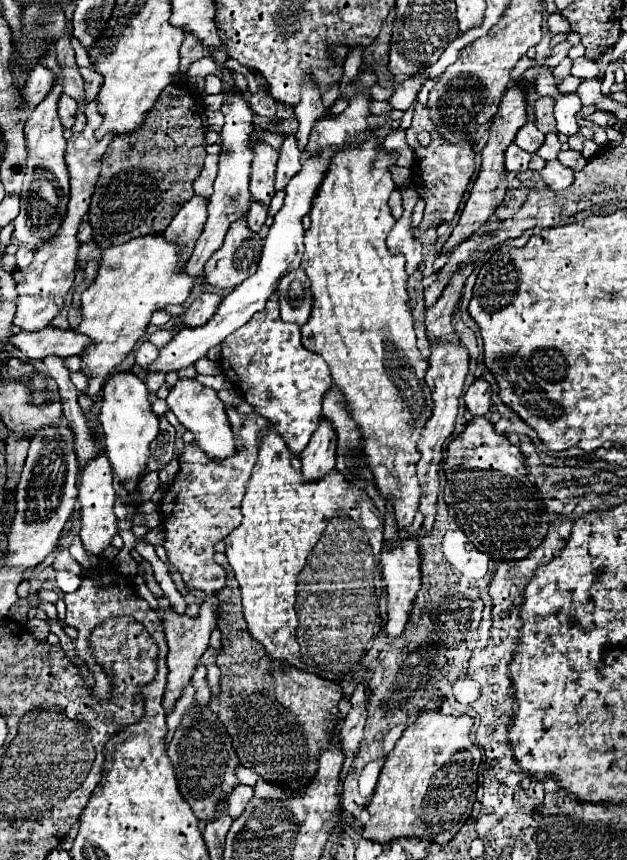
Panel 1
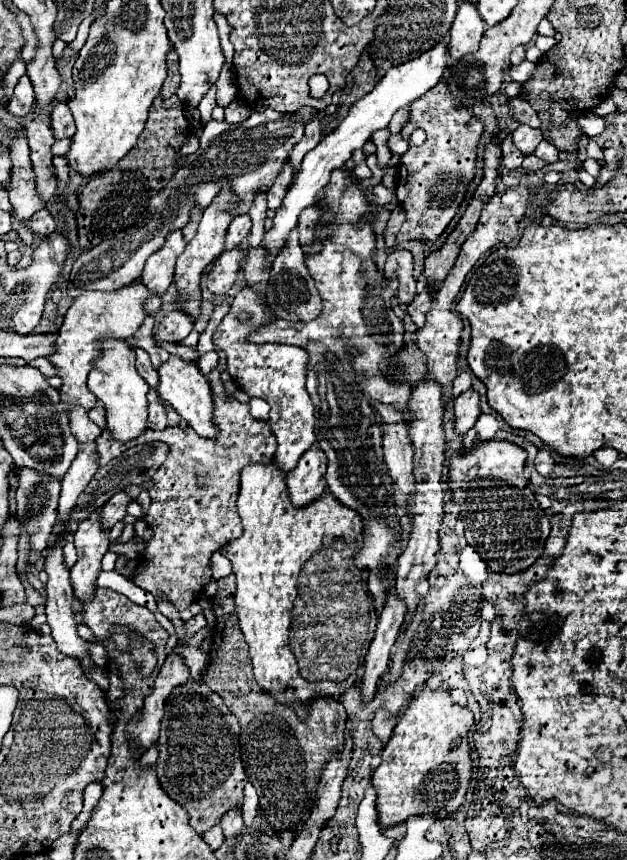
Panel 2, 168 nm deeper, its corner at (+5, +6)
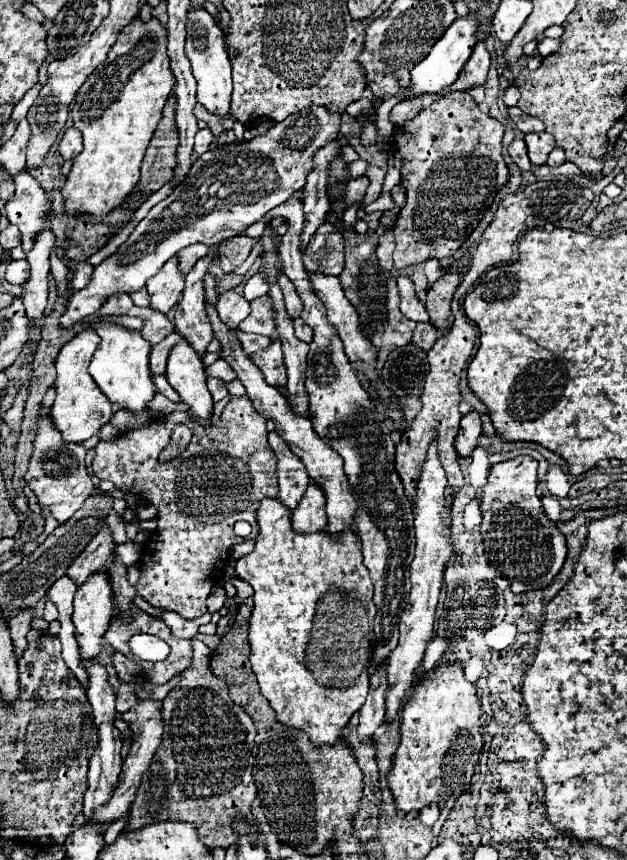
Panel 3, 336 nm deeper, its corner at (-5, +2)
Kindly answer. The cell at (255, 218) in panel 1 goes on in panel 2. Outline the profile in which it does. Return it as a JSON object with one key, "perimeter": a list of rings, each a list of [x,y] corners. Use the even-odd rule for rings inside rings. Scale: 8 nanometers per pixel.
{"perimeter":[[[248,213],[234,217],[234,221],[228,227],[228,237],[226,237],[226,243],[224,243],[226,249],[240,245],[250,235],[250,227],[252,227],[252,221],[250,221]]]}

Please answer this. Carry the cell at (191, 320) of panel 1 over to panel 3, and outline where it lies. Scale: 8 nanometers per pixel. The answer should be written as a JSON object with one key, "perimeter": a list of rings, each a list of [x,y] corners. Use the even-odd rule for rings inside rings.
{"perimeter":[[[172,331],[164,341],[156,343],[150,351],[150,373],[152,375],[164,375],[166,373],[166,359],[168,359],[168,353],[172,349],[172,345],[176,345],[178,341],[182,341],[184,337],[176,331]]]}

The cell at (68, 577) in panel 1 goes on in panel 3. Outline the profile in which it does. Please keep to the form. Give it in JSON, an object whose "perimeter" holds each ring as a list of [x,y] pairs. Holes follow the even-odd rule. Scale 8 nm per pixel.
{"perimeter":[[[164,611],[162,613],[162,619],[164,619],[164,623],[166,625],[170,625],[170,629],[172,629],[172,633],[174,633],[174,637],[184,637],[184,639],[194,639],[196,637],[196,633],[198,633],[198,627],[202,625],[202,623],[208,623],[210,621],[210,615],[205,613],[202,617],[198,617],[198,619],[184,619],[184,617],[180,617],[178,613],[174,613],[174,611]]]}

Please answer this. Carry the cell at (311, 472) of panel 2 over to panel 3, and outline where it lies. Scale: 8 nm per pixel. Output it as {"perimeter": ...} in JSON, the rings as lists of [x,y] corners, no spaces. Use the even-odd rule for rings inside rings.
{"perimeter":[[[308,485],[306,497],[298,503],[298,507],[292,511],[292,529],[296,533],[316,533],[326,531],[328,519],[326,519],[326,495],[318,485]]]}

